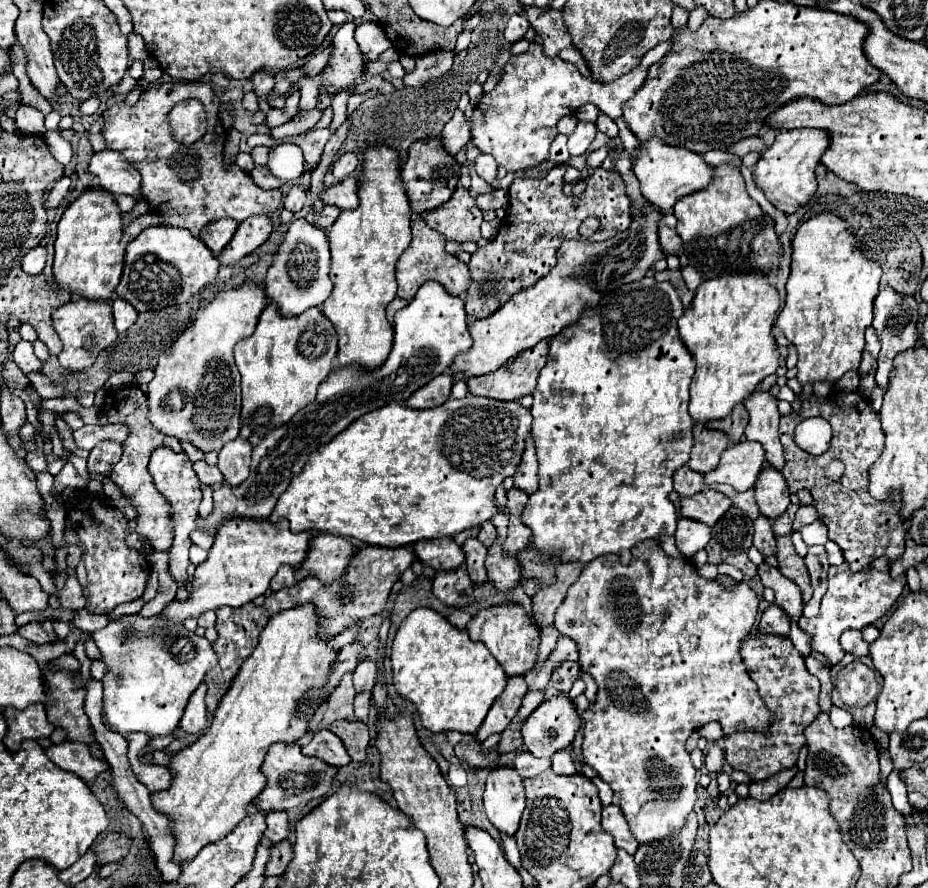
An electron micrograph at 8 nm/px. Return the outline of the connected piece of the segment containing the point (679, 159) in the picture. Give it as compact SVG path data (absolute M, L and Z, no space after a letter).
M651 138L639 146L633 172L641 184L641 194L659 210L671 210L679 198L705 188L715 178L715 166L707 164L701 154L695 154L687 148L669 146L659 138Z

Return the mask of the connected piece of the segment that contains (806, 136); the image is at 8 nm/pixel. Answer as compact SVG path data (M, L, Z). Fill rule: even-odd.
M801 128L801 130L783 130L777 134L771 148L767 148L757 166L753 168L755 184L765 192L767 200L783 210L785 214L793 214L801 206L805 206L813 194L817 192L815 168L821 164L821 156L825 154L831 138L825 130L819 128Z

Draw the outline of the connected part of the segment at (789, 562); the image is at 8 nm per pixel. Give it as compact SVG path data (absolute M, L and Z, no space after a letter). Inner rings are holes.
M781 536L777 538L777 560L779 560L779 570L793 580L801 592L803 592L803 600L809 600L813 596L813 588L811 588L811 578L805 566L805 560L795 552L795 546L791 544L791 536Z

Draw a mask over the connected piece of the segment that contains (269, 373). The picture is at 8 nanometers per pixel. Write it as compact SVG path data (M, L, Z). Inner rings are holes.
M269 304L257 322L253 336L235 346L235 364L241 372L243 410L241 420L259 436L289 422L301 408L315 400L319 384L329 376L337 354L337 332L319 308L283 318Z

